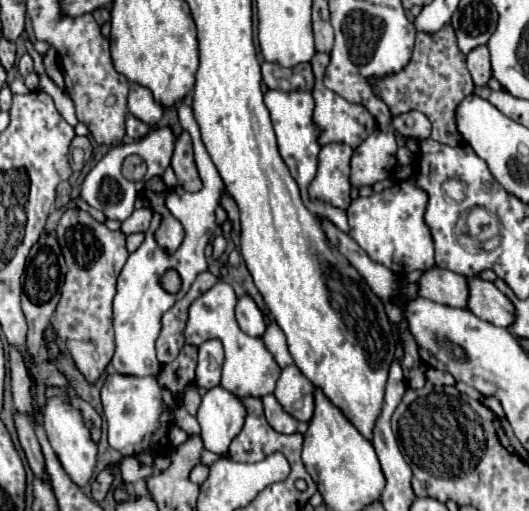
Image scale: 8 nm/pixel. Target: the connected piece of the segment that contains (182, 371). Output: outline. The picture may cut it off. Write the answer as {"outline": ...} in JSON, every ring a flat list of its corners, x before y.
{"outline":[[183,346,175,362,161,368,157,380,163,388,169,388,175,398,181,398,185,392,185,384,195,382,195,368,197,368,197,348]]}

